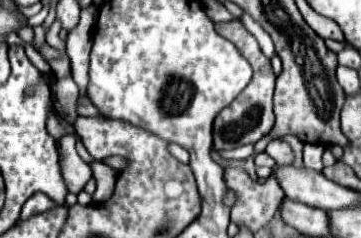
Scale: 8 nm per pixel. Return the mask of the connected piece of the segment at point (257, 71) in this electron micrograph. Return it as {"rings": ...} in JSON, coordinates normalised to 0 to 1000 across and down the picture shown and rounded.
{"rings":[[[665,84],[604,92],[598,134],[609,151],[620,151],[626,168],[643,168],[643,185],[670,218],[670,235],[681,235],[681,252],[693,252],[693,269],[704,286],[704,328],[681,361],[681,378],[670,378],[665,403],[632,454],[620,454],[593,504],[593,622],[598,630],[643,630],[643,622],[659,622],[676,605],[709,605],[726,571],[737,571],[753,546],[753,529],[759,529],[753,395],[759,395],[765,311],[748,277],[748,252],[726,227],[709,160],[670,109]]]}

